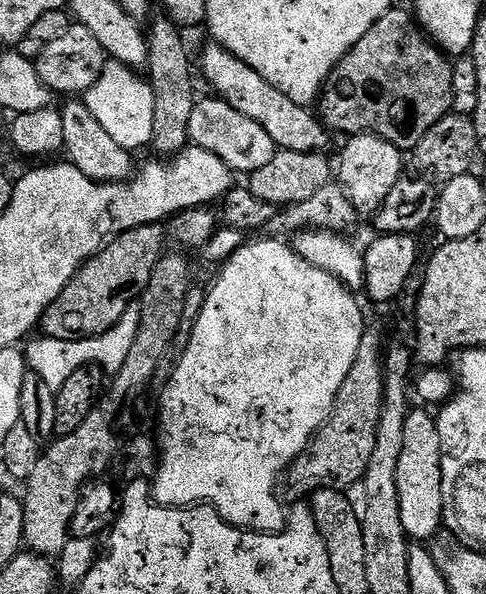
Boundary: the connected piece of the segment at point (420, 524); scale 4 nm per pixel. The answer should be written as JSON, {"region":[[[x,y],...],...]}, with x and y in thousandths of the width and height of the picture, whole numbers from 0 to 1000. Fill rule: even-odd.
{"region":[[[852,687],[837,699],[829,726],[829,766],[821,766],[821,867],[829,867],[829,894],[858,914],[883,914],[909,896],[912,786],[903,753],[899,704],[881,687]]]}

